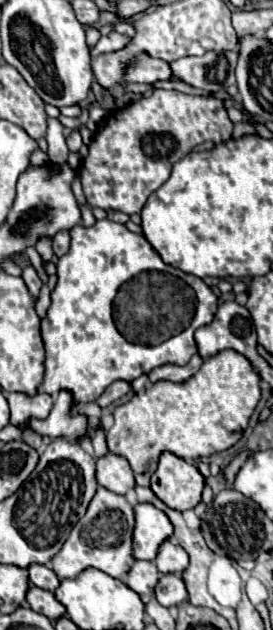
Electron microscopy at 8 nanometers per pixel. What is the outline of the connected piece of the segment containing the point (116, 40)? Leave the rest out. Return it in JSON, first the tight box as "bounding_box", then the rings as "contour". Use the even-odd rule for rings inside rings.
{"bounding_box":[90,32,130,56],"contour":[[[110,32],[110,34],[106,34],[106,36],[102,36],[102,38],[98,40],[98,44],[90,50],[90,54],[92,54],[92,56],[98,56],[98,54],[104,54],[104,52],[120,50],[122,46],[126,46],[128,40],[130,40],[128,36],[122,36],[122,34],[118,34],[118,32]]]}

